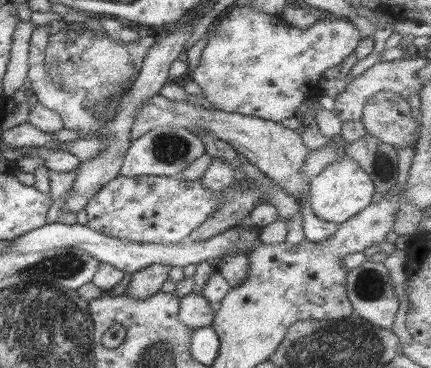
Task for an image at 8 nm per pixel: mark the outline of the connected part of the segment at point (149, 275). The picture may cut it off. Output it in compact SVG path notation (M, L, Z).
M153 264L148 268L132 273L126 290L126 292L129 292L129 298L141 300L157 294L161 291L163 282L169 280L169 271L172 268L170 265Z

